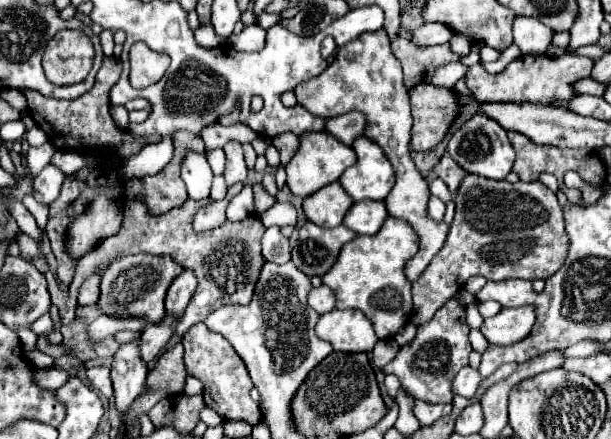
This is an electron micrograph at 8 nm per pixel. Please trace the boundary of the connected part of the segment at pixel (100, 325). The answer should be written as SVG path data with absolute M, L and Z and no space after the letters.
M99 316L95 322L89 324L87 328L87 338L91 342L99 342L107 336L113 336L119 330L143 330L145 324L137 318L129 318L129 320L119 320L119 318L105 318Z

